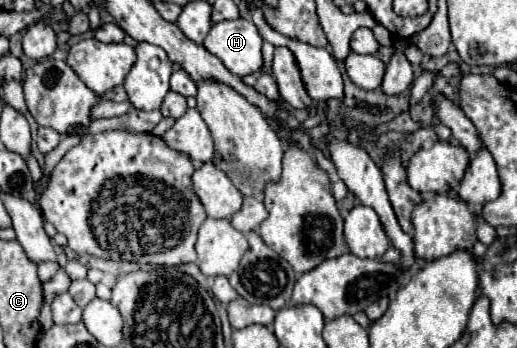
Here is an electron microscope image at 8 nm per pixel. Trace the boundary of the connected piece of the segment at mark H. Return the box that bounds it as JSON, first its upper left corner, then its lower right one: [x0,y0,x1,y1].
[204,18,262,76]

